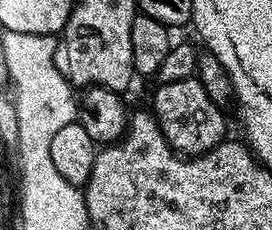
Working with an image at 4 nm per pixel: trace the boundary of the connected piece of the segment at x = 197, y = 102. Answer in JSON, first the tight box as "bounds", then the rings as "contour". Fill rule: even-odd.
{"bounds":[150,77,225,157],"contour":[[[193,77],[180,81],[160,83],[152,95],[150,110],[156,116],[156,124],[166,137],[166,141],[177,155],[191,157],[205,155],[210,149],[225,142],[224,114],[225,112],[202,89],[200,80]]]}

